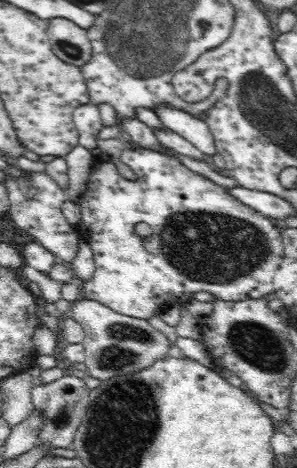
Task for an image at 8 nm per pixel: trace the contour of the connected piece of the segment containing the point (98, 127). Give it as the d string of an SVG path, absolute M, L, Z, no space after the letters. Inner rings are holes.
M94 103L80 105L72 111L72 119L79 131L79 143L90 152L96 150L98 148L98 135L105 127L98 106Z

